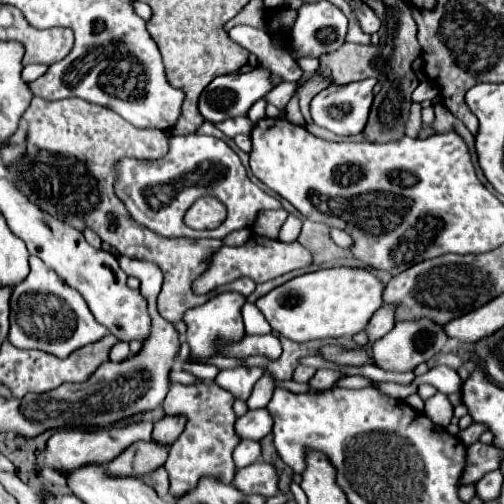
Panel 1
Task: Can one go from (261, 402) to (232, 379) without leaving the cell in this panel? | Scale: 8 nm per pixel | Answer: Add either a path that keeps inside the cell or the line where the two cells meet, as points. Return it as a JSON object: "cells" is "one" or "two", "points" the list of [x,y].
{"cells":"two","points":[[246,401],[249,399],[257,380],[265,373],[265,369]]}

